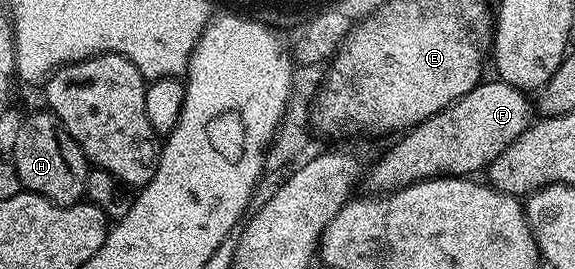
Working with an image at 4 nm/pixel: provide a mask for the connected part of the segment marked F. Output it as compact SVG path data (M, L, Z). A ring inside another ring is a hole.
M500 78L492 79L475 85L442 112L408 129L402 135L405 137L395 141L378 158L377 165L368 169L367 180L369 176L369 184L374 188L370 189L377 194L397 192L421 180L432 180L434 176L469 178L480 168L481 171L488 169L489 163L529 128L535 116L534 105L522 89L504 84Z

